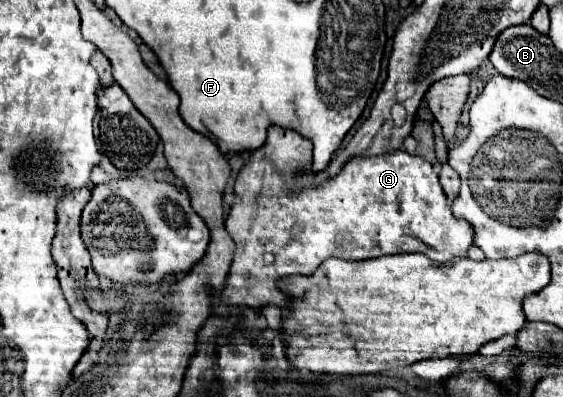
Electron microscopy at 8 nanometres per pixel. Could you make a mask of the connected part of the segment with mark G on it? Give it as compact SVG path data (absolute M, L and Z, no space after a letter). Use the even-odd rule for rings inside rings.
M271 126L265 146L255 150L251 162L241 168L235 180L235 204L225 220L227 232L235 242L235 254L227 284L223 292L217 292L221 300L251 308L263 304L285 306L289 298L275 286L275 280L291 274L313 274L317 266L331 256L341 260L369 260L387 254L421 252L433 262L449 262L455 256L467 256L467 250L473 246L473 226L453 216L439 176L427 160L403 150L375 158L353 158L343 166L339 176L315 188L307 188L305 176L301 176L301 170L309 168L309 164L311 142L303 140L303 136L293 130ZM297 186L303 186L303 190L295 192ZM267 252L275 256L273 264L263 262L263 254Z

